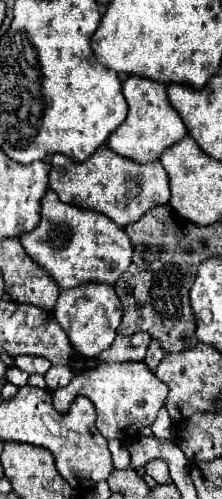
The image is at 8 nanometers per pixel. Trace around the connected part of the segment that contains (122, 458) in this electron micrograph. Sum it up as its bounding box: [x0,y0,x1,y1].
[109,439,130,468]

